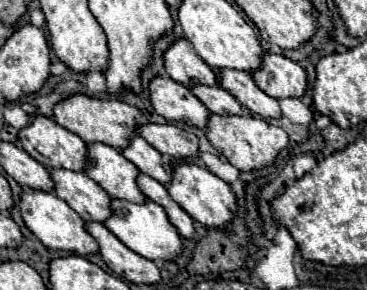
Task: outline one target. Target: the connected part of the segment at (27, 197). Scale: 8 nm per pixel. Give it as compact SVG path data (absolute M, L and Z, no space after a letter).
M24 189L20 195L20 213L26 227L50 249L74 251L78 255L92 255L98 251L98 243L86 233L84 221L80 219L80 215L74 209L70 209L68 203L56 197L52 191Z

